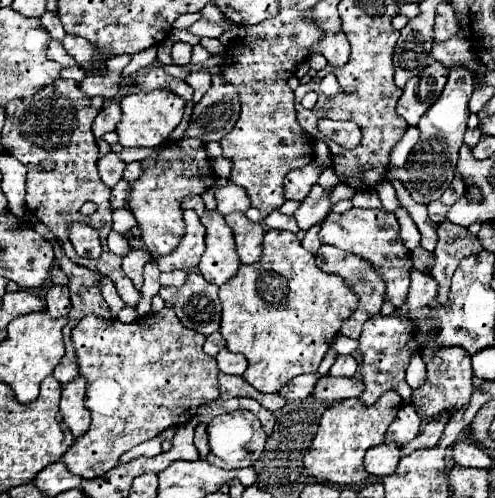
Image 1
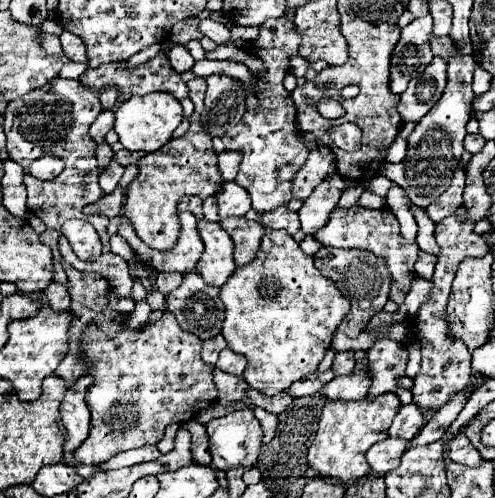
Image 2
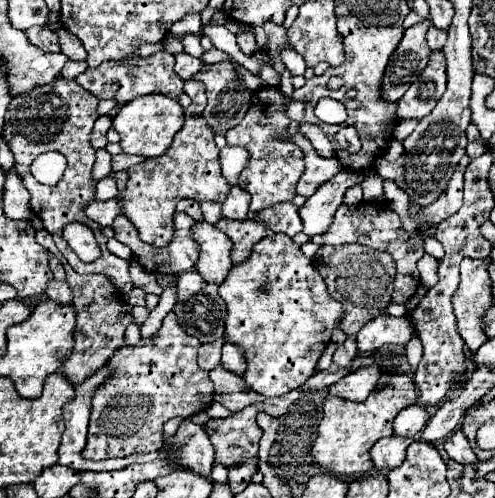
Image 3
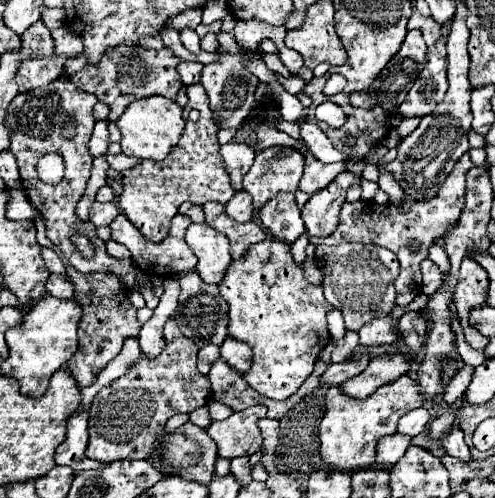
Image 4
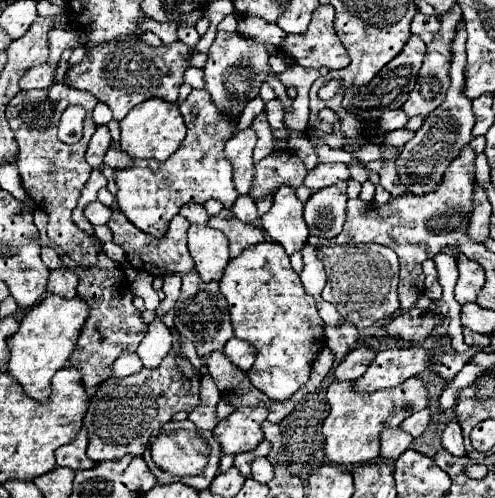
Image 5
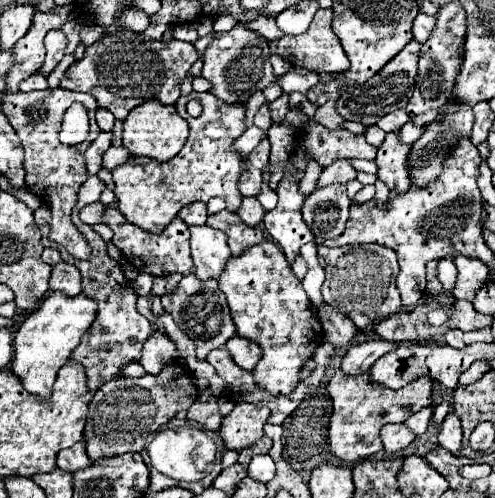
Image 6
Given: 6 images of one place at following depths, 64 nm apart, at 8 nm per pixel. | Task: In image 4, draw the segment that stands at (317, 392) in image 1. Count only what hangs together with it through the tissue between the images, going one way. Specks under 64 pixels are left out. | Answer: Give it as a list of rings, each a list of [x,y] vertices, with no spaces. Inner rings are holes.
[[[392,352],[392,354],[382,354],[370,360],[368,368],[354,376],[352,380],[346,380],[346,384],[340,386],[340,390],[356,400],[362,400],[364,396],[372,394],[378,386],[386,382],[394,382],[402,374],[410,370],[410,358]]]

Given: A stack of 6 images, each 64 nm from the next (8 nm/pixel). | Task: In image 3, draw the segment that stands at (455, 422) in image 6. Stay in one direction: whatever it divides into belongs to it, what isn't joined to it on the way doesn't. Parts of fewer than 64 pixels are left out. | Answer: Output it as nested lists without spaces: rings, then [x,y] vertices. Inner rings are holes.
[[[460,430],[452,432],[452,434],[446,438],[444,448],[446,448],[448,456],[450,456],[452,460],[456,460],[458,464],[476,464],[476,462],[478,462],[474,450],[472,450],[470,444],[468,444],[468,438],[466,438],[464,432],[460,432]]]

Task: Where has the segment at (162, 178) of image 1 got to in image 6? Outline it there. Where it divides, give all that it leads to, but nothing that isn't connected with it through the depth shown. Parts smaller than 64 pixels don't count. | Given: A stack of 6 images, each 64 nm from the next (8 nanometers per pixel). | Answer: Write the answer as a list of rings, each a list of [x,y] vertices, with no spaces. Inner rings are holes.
[[[190,92],[188,96],[180,96],[176,102],[178,114],[188,122],[190,136],[184,148],[168,162],[156,162],[148,158],[130,156],[128,162],[116,166],[112,170],[114,176],[114,194],[118,210],[126,216],[128,222],[148,230],[152,234],[164,232],[170,220],[180,212],[180,208],[188,206],[190,202],[202,200],[208,202],[210,198],[218,196],[226,200],[228,210],[240,206],[242,194],[238,192],[238,176],[240,176],[240,156],[232,152],[232,142],[246,130],[244,126],[244,104],[224,104],[216,100],[210,92]],[[190,100],[198,100],[202,104],[202,114],[192,118],[186,112],[186,104]]]

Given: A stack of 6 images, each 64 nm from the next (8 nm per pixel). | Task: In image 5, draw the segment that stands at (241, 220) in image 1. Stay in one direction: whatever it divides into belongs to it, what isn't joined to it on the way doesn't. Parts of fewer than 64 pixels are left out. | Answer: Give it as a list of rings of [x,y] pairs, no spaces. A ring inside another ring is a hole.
[[[226,208],[220,214],[212,216],[208,220],[208,226],[216,228],[216,230],[222,230],[226,234],[226,238],[230,240],[230,256],[232,258],[240,256],[244,248],[266,240],[266,234],[264,234],[262,228],[258,228],[254,224],[244,224],[244,222],[236,220],[232,216],[232,212],[226,210]]]

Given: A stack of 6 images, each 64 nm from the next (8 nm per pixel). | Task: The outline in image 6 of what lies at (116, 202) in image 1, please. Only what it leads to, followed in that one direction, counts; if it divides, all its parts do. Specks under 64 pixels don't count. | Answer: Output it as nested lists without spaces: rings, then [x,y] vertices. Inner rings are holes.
[[[102,202],[88,204],[80,210],[80,220],[86,224],[98,224],[98,222],[102,222],[102,216],[104,216],[104,204]]]

